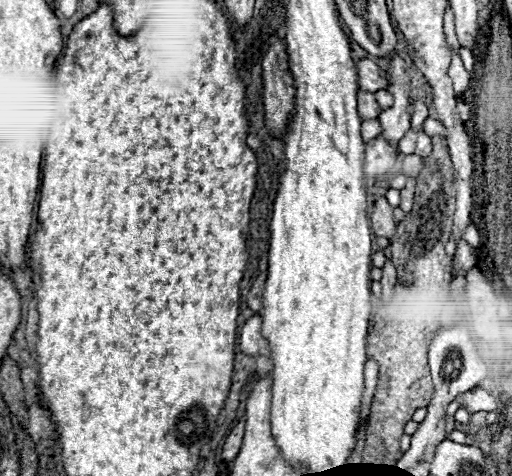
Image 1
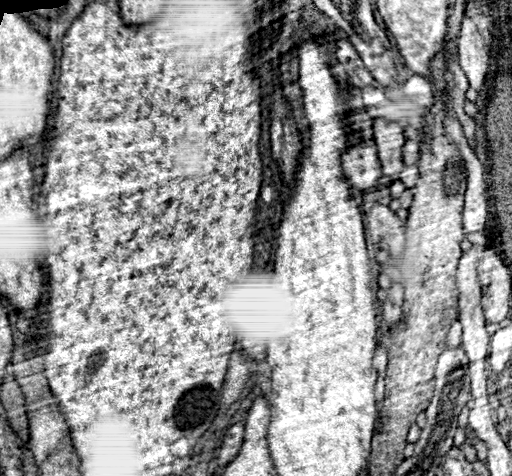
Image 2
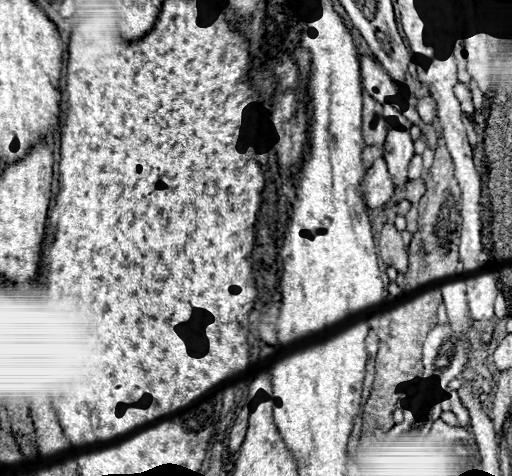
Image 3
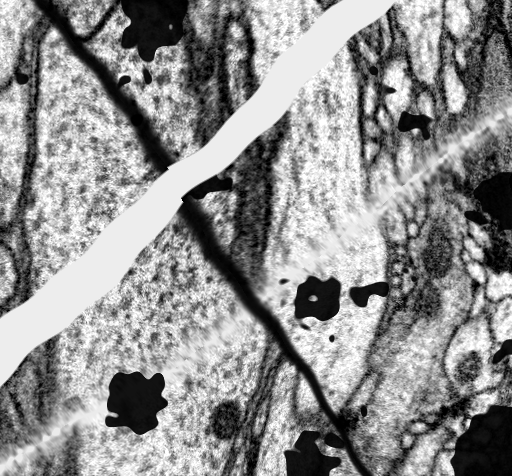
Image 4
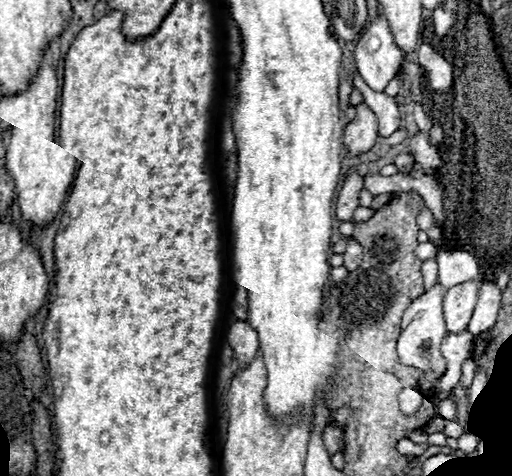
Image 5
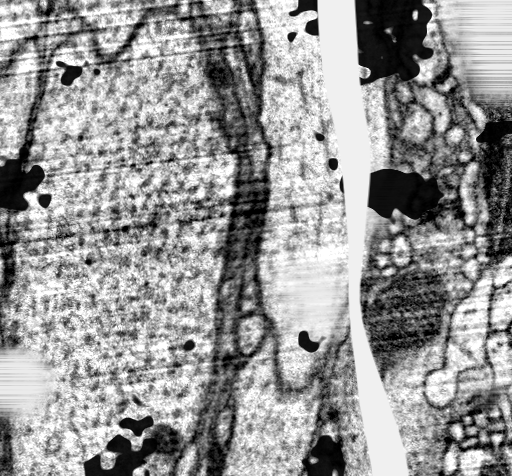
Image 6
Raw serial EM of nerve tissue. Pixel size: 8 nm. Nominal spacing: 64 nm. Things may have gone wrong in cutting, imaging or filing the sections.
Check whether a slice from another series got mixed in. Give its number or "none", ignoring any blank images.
none

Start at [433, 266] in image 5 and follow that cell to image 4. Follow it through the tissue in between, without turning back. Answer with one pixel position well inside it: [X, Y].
[481, 301]

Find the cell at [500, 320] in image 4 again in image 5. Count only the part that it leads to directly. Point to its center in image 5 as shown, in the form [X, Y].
[461, 300]

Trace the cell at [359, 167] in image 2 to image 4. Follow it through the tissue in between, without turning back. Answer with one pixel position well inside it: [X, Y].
[383, 178]

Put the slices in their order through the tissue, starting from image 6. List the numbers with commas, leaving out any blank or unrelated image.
6, 5, 4, 1, 3, 2

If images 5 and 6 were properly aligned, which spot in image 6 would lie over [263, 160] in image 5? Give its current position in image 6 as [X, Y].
[293, 166]

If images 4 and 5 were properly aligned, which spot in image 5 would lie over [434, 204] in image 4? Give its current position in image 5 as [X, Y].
[397, 189]

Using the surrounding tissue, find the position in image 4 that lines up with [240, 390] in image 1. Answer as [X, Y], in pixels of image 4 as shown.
[269, 377]

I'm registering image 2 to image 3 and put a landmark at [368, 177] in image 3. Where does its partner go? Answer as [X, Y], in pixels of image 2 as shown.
[357, 154]

